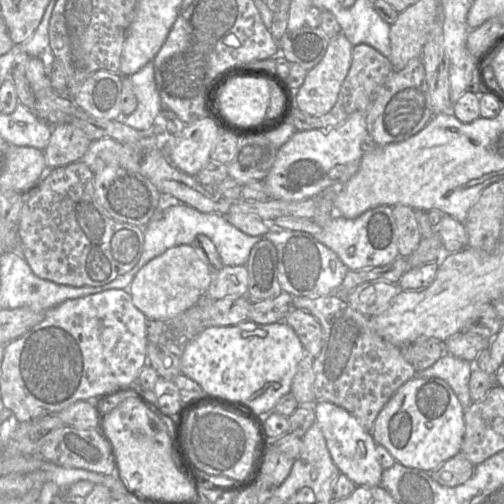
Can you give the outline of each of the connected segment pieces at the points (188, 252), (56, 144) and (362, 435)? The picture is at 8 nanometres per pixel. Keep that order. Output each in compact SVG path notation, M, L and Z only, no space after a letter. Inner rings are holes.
M178 245L145 264L135 275L128 291L132 302L147 319L167 320L190 309L206 294L212 274L192 245Z
M52 125L49 143L43 150L47 168L66 166L80 161L91 142L85 132L74 125Z
M316 402L315 417L325 437L332 460L340 472L356 486L378 486L383 468L377 459L377 443L371 432L366 430L354 415L332 402Z

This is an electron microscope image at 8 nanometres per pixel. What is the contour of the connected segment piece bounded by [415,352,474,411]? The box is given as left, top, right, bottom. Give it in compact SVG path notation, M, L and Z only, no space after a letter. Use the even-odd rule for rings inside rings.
M445 352L433 365L417 371L415 377L440 378L454 390L464 411L473 403L469 382L474 363Z

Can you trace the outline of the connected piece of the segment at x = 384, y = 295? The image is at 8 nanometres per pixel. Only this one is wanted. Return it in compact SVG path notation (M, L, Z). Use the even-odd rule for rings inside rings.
M386 281L364 282L346 297L349 305L366 316L376 316L390 306L401 289L398 284Z

